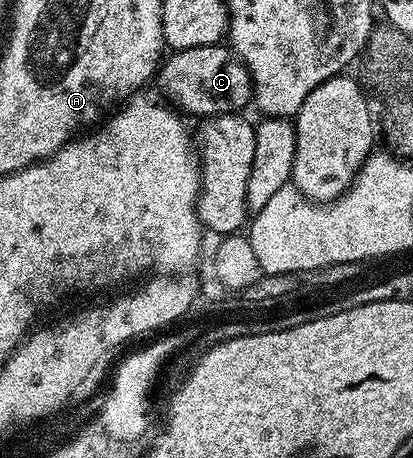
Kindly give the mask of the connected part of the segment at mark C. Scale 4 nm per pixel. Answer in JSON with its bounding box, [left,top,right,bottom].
[155,43,253,118]

